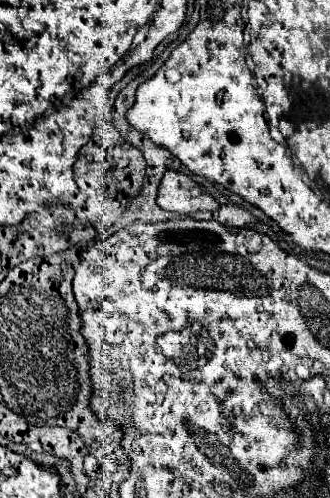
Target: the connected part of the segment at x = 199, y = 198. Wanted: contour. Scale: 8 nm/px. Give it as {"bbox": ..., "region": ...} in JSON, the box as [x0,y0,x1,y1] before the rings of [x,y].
{"bbox":[157,171,219,215],"region":[[[167,171],[159,185],[157,205],[179,215],[193,215],[197,211],[217,211],[219,203],[213,195],[203,193],[201,187],[185,173]]]}

